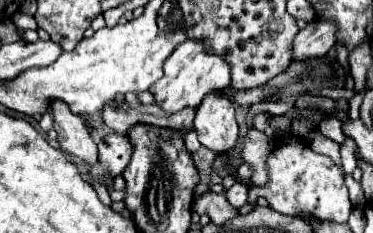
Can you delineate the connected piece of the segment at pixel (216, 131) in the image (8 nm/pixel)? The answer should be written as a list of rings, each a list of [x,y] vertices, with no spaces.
[[[216,92],[208,94],[202,104],[196,110],[196,118],[194,118],[194,130],[198,132],[198,140],[202,146],[206,146],[212,152],[218,154],[226,154],[228,158],[232,158],[232,152],[238,148],[238,122],[234,116],[234,106],[230,106],[230,102],[226,102],[226,98],[218,98]]]

